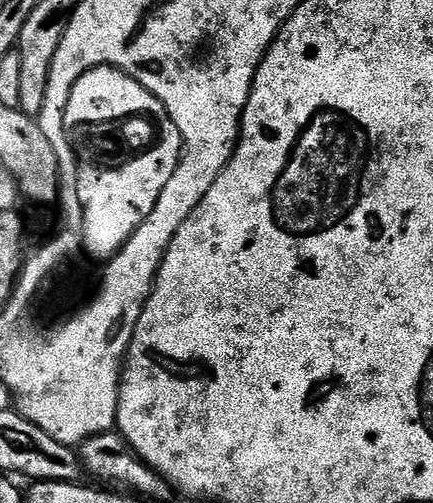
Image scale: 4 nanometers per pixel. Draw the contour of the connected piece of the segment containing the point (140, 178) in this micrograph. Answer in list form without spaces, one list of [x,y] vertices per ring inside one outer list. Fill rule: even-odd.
[[[173,122],[165,126],[165,135],[167,146],[161,146],[157,154],[149,154],[149,158],[141,158],[141,162],[133,162],[133,166],[125,166],[125,170],[117,170],[117,174],[81,175],[81,198],[89,209],[90,221],[94,225],[90,238],[96,254],[109,254],[115,250],[125,240],[126,234],[148,214],[157,194],[167,188],[167,180],[171,180],[175,168],[181,163],[183,143],[179,128],[175,128]]]

